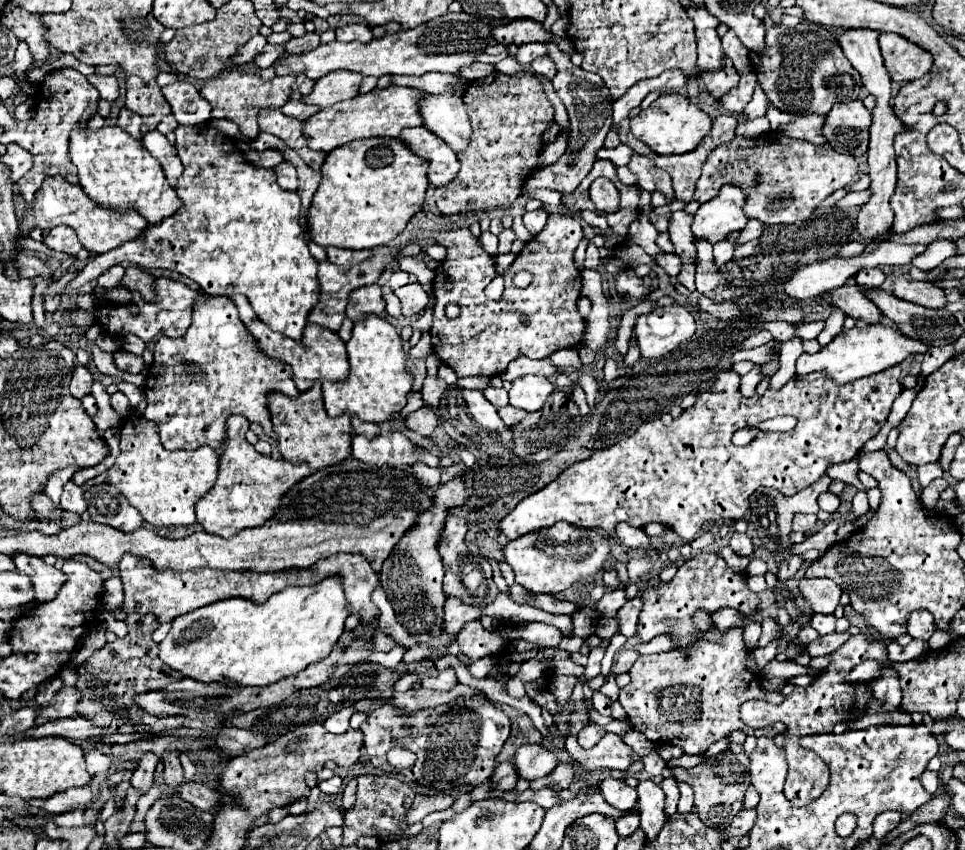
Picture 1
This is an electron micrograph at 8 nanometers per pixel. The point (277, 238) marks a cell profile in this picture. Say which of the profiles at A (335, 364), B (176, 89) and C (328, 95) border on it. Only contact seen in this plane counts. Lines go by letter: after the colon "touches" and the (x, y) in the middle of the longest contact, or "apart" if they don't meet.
A: touches (265, 323)
B: touches (195, 124)
C: apart

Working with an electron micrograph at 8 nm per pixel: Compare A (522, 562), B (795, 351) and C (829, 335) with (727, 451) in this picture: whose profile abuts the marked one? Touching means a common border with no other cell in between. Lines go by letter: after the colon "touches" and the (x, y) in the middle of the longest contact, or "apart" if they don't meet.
A: touches (551, 526)
B: touches (782, 386)
C: apart

